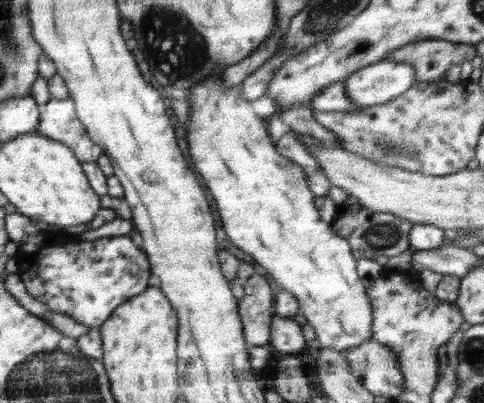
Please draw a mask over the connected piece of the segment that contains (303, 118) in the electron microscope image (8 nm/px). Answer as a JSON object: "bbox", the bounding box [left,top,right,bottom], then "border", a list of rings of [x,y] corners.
{"bbox":[278,106,338,145],"border":[[[296,106],[296,108],[290,108],[290,110],[282,110],[278,112],[278,117],[281,118],[284,124],[287,124],[291,131],[296,133],[308,134],[312,138],[317,138],[325,145],[338,145],[338,137],[324,128],[321,124],[318,124],[312,116],[312,107],[309,106]]]}

